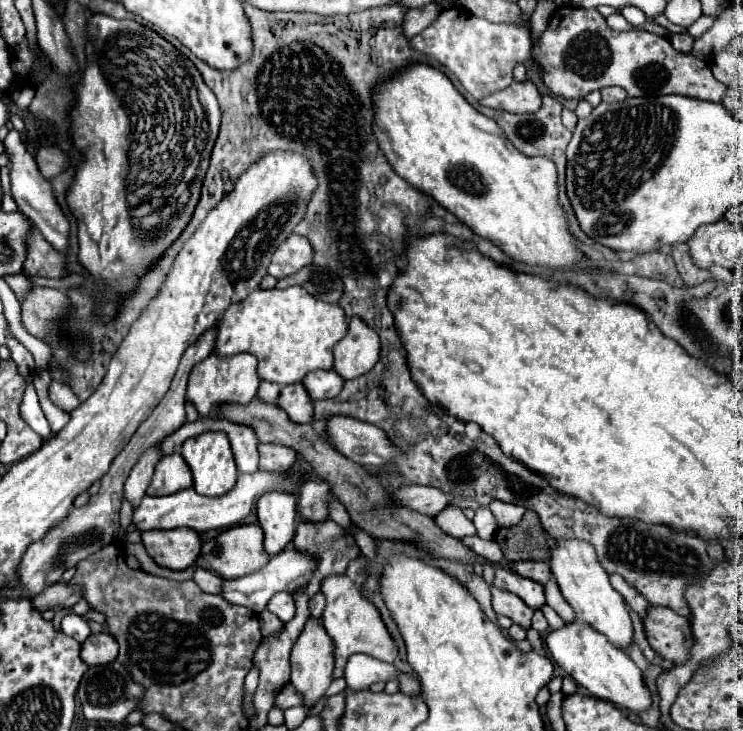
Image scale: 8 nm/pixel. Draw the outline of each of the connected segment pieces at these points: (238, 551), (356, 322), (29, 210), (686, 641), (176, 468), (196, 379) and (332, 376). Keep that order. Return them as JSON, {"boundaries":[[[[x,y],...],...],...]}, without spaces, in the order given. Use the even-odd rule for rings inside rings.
{"boundaries":[[[[251,523],[251,525],[231,527],[231,529],[223,531],[223,533],[219,533],[217,537],[209,539],[207,543],[203,543],[201,555],[199,555],[195,565],[219,575],[221,579],[239,579],[239,577],[245,577],[249,573],[255,573],[257,569],[267,565],[267,561],[269,561],[269,557],[267,557],[265,549],[263,549],[261,525]],[[251,527],[253,527],[253,531],[249,531]]],[[[353,317],[347,335],[335,345],[335,371],[343,379],[355,379],[367,373],[379,361],[381,341],[375,329],[365,325],[361,317]]],[[[11,129],[7,133],[7,137],[3,139],[3,143],[5,143],[5,151],[11,153],[11,161],[9,161],[9,167],[11,167],[11,193],[13,193],[13,199],[17,203],[19,211],[33,221],[33,225],[43,233],[43,237],[47,237],[47,241],[51,245],[55,245],[55,249],[61,255],[65,255],[67,249],[69,249],[69,221],[67,221],[65,213],[61,211],[61,207],[59,207],[59,203],[53,195],[51,183],[41,175],[35,159],[27,153],[25,143],[21,139],[21,133]]],[[[649,607],[645,617],[645,633],[649,645],[667,661],[683,665],[691,657],[691,647],[695,643],[691,633],[691,623],[671,609]]],[[[175,451],[173,455],[161,457],[159,463],[155,465],[153,481],[149,485],[147,495],[155,495],[155,497],[173,495],[191,485],[193,485],[191,471],[187,469],[187,463],[183,461],[183,457]]],[[[211,353],[205,361],[197,363],[189,375],[189,387],[187,387],[187,401],[195,403],[199,415],[203,413],[211,415],[219,403],[249,403],[259,389],[261,379],[257,377],[255,369],[255,357],[251,353],[237,353],[231,357],[219,357]]],[[[333,369],[331,371],[315,371],[303,379],[303,385],[315,401],[317,399],[331,399],[341,393],[343,379]]]]}

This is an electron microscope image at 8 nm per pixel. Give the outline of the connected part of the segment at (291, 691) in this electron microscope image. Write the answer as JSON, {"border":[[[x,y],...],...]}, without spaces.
{"border":[[[287,683],[281,693],[275,697],[275,707],[279,709],[289,709],[289,707],[295,707],[295,705],[302,705],[303,697],[299,693],[295,693],[295,687],[291,683]]]}

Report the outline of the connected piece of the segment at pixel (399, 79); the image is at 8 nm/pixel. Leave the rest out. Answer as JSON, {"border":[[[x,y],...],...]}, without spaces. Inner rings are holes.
{"border":[[[411,65],[409,69],[405,69],[403,73],[399,73],[393,79],[389,79],[387,83],[383,83],[377,89],[377,93],[375,93],[375,113],[377,113],[375,115],[375,133],[379,133],[379,147],[383,149],[387,159],[391,159],[393,169],[407,183],[411,183],[415,189],[431,195],[439,205],[443,205],[447,211],[457,215],[463,224],[469,225],[469,229],[475,235],[491,241],[503,253],[507,253],[507,257],[511,257],[515,261],[521,261],[525,265],[545,265],[545,267],[551,267],[551,269],[571,269],[571,267],[575,267],[579,261],[583,261],[587,257],[585,251],[581,251],[581,247],[577,243],[577,237],[571,233],[569,221],[567,221],[567,213],[565,213],[563,205],[559,203],[559,185],[557,185],[557,167],[555,167],[555,163],[551,159],[547,159],[547,157],[527,157],[527,155],[519,153],[515,149],[515,145],[511,145],[507,135],[499,129],[499,125],[493,119],[489,119],[489,117],[481,115],[479,111],[475,111],[459,95],[459,91],[453,87],[453,83],[441,71],[437,71],[437,69],[429,67],[429,65]]]}

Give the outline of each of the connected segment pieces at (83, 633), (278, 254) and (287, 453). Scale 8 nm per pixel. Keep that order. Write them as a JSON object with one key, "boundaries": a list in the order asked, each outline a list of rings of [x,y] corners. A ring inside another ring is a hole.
{"boundaries":[[[[65,615],[63,621],[61,621],[61,631],[73,639],[77,639],[79,643],[83,643],[89,635],[91,635],[91,629],[89,629],[89,623],[87,619],[83,619],[81,615]]],[[[291,235],[275,251],[275,257],[273,257],[271,265],[269,265],[269,275],[277,277],[277,279],[289,277],[289,275],[297,273],[299,269],[311,265],[313,255],[315,255],[315,249],[311,247],[307,237]]],[[[259,445],[259,467],[263,471],[285,471],[295,463],[297,453],[285,445]]]]}

